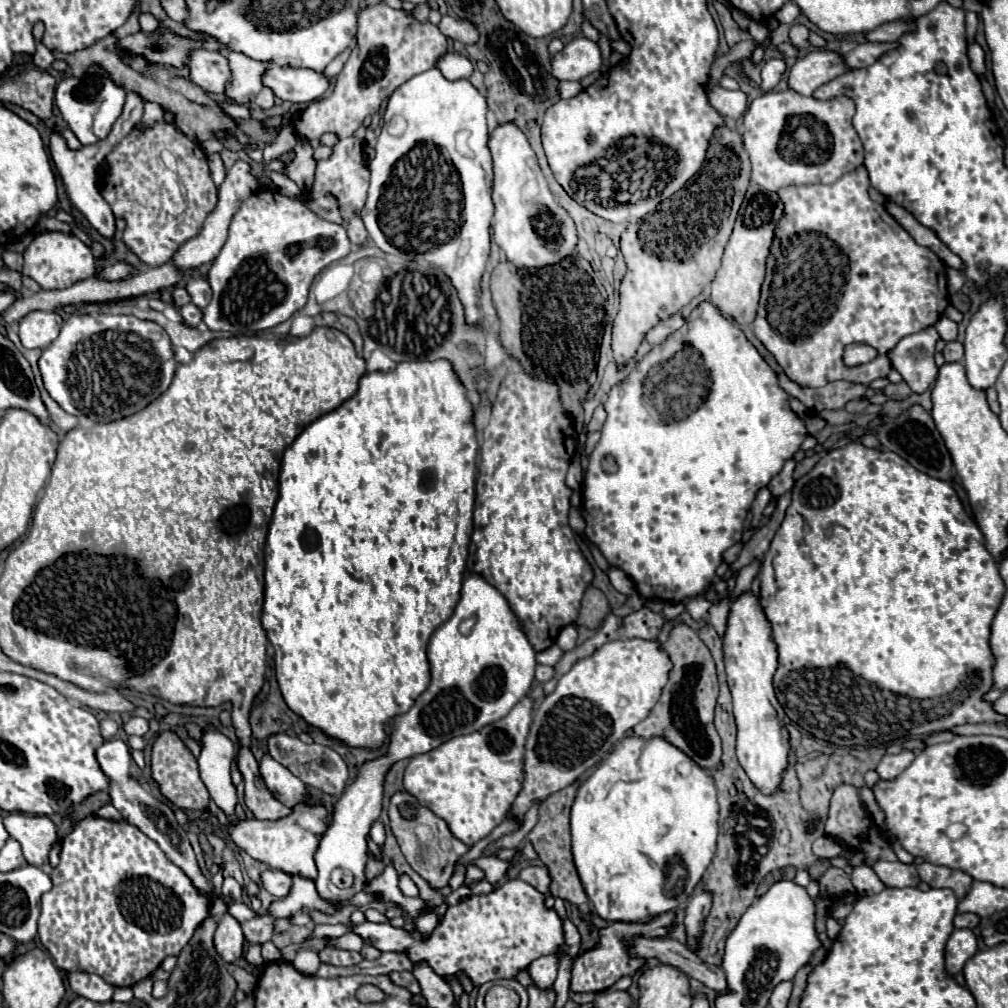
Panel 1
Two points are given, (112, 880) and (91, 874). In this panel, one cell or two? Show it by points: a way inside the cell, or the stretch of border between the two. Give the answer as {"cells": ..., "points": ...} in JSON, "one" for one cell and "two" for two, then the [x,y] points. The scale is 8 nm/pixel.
{"cells":"one","points":[[102,878]]}

